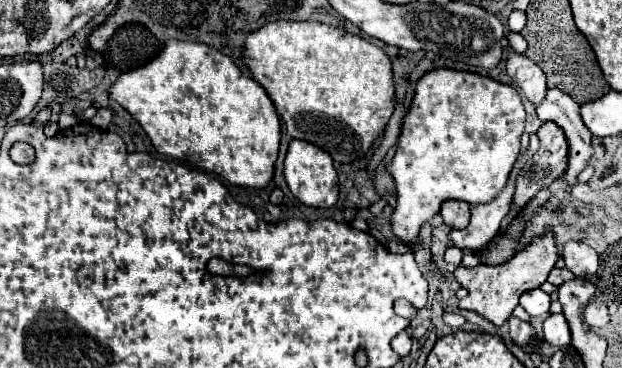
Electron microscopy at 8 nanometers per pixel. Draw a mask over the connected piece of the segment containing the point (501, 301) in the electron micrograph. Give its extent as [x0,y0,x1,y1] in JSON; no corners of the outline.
[454,232,558,328]

